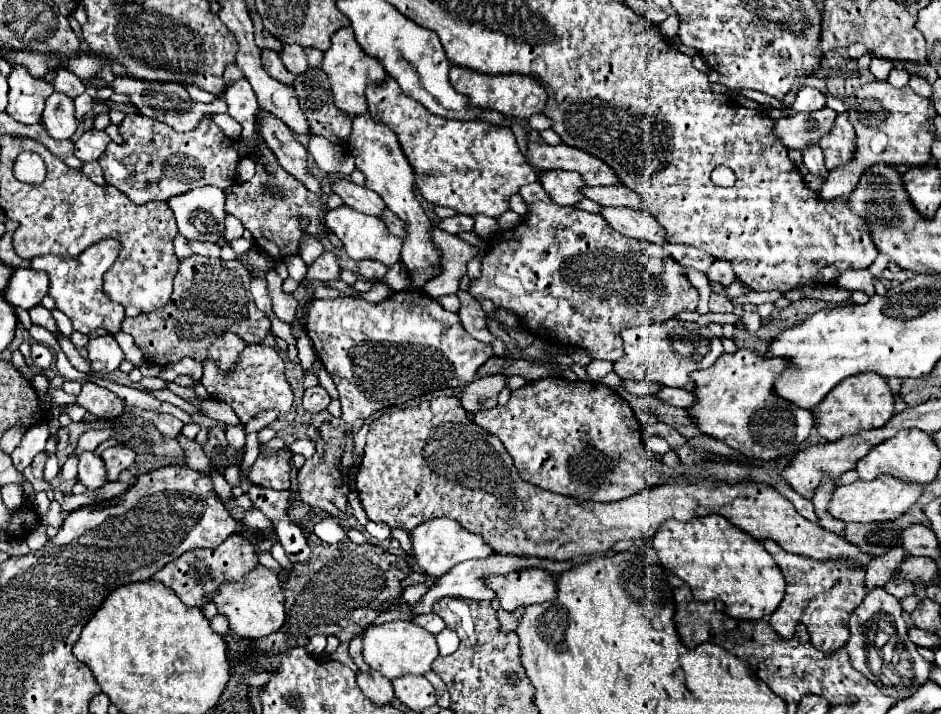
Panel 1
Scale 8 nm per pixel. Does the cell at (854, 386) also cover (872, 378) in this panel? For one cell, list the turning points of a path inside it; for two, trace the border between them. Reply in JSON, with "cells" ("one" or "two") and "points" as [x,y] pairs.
{"cells":"one","points":[[865,384]]}

